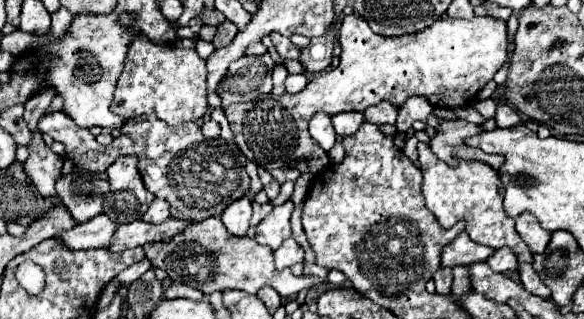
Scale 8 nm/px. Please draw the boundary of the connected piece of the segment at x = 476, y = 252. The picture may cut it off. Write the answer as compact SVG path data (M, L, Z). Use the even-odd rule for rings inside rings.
M460 233L452 243L448 243L442 251L442 267L456 267L456 265L470 265L478 261L486 261L494 249L474 243L466 233Z

